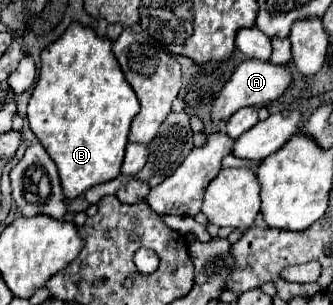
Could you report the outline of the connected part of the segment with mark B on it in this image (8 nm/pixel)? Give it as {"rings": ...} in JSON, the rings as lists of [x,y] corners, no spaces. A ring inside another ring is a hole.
{"rings":[[[73,22],[59,40],[51,42],[41,52],[41,68],[39,80],[33,88],[27,120],[31,132],[45,146],[51,160],[57,164],[61,186],[67,198],[77,198],[85,190],[95,184],[103,184],[119,176],[119,168],[125,156],[127,134],[131,118],[139,112],[139,102],[129,82],[123,78],[119,70],[119,62],[115,62],[115,54],[111,54],[111,40],[107,36],[97,36],[97,32],[89,26]]]}

